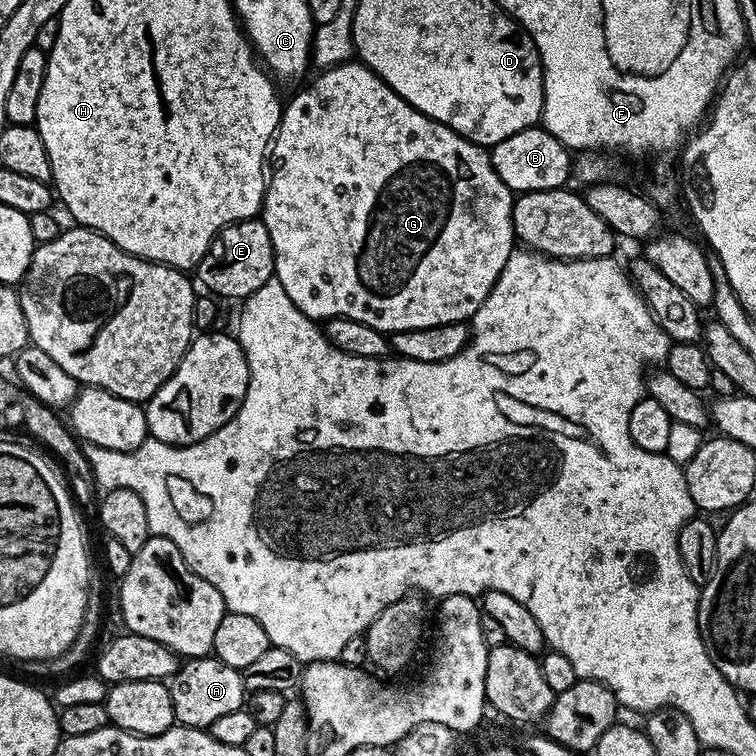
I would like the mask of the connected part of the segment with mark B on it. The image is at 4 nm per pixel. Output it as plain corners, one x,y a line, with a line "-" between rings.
542,126
510,134
510,138
491,145
490,155
498,178
502,178
502,182
513,194
565,187
572,174
573,157
570,149

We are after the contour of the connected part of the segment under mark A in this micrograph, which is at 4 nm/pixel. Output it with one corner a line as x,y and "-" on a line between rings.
192,658
181,663
175,676
171,677
170,687
176,720
186,728
211,729
216,719
246,704
243,675
215,658

